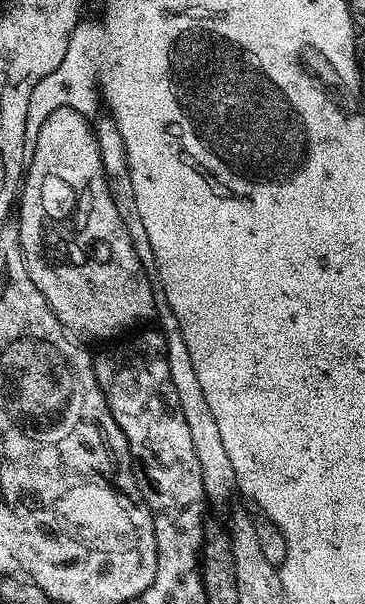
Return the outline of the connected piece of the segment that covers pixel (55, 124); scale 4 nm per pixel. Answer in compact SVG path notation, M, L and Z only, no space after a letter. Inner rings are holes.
M60 108L58 111L54 111L42 125L40 133L32 143L30 156L26 161L26 172L22 177L22 188L18 193L18 213L19 209L20 246L22 247L22 255L26 259L26 271L30 271L30 279L34 279L34 287L38 287L38 291L42 291L46 303L52 308L58 320L64 324L65 329L73 334L81 333L81 335L76 334L81 338L112 337L108 339L116 339L127 334L129 332L127 329L131 325L136 325L139 321L144 321L147 317L151 318L155 314L156 304L154 303L153 280L150 278L150 274L142 267L142 263L134 251L134 243L130 243L130 235L126 231L121 217L118 216L118 207L114 207L114 199L110 199L110 191L106 191L106 179L102 175L102 157L98 155L95 132L87 118L76 112L76 110Z

